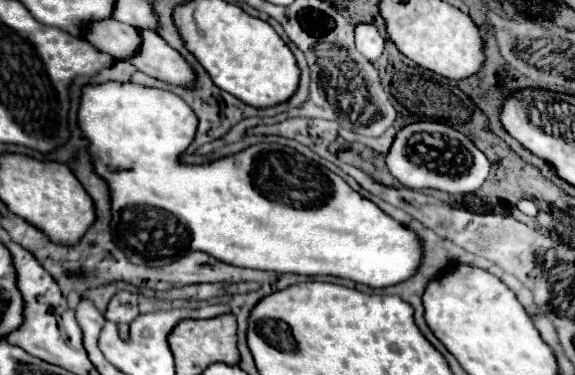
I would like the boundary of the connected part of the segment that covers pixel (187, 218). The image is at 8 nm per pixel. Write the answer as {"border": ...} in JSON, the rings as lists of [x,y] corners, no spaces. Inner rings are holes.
{"border":[[[106,81],[106,83],[88,83],[82,87],[82,95],[80,95],[80,109],[78,109],[78,127],[82,131],[82,137],[88,141],[88,153],[92,157],[94,163],[94,173],[98,173],[110,191],[110,205],[112,205],[112,235],[114,235],[114,243],[124,249],[124,253],[128,255],[128,259],[136,265],[166,265],[172,263],[180,257],[184,257],[190,251],[202,251],[208,253],[224,263],[230,265],[238,265],[238,267],[252,267],[252,269],[264,269],[264,271],[278,271],[278,273],[300,273],[300,275],[334,275],[334,277],[346,277],[352,279],[356,283],[364,283],[368,287],[388,287],[388,285],[396,285],[404,279],[408,279],[416,267],[418,261],[422,257],[420,251],[420,239],[410,231],[404,229],[404,225],[396,223],[392,217],[388,217],[382,209],[378,209],[372,201],[368,201],[366,197],[362,197],[358,191],[354,191],[342,177],[338,177],[336,173],[332,173],[330,169],[318,165],[316,161],[310,161],[308,157],[304,157],[302,153],[290,149],[288,145],[282,143],[256,143],[250,145],[248,149],[216,159],[212,163],[204,163],[204,165],[186,165],[180,161],[180,153],[192,143],[194,133],[196,133],[196,115],[190,109],[190,105],[178,97],[172,91],[164,91],[164,89],[154,89],[154,87],[146,87],[146,85],[138,85],[138,83],[118,83],[118,81]],[[120,171],[130,171],[136,175],[136,179],[128,181],[130,185],[134,185],[138,189],[138,193],[142,191],[144,195],[138,197],[114,197],[114,181],[110,177],[106,177],[108,173],[120,173]]]}

